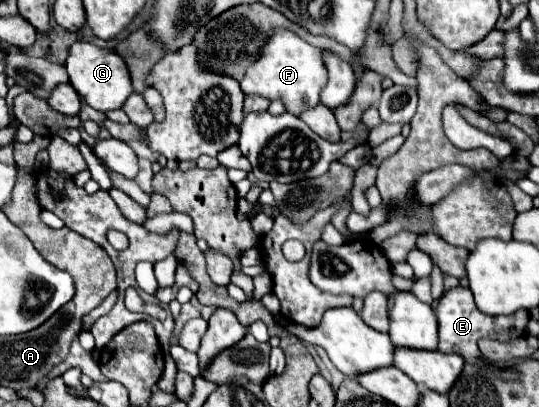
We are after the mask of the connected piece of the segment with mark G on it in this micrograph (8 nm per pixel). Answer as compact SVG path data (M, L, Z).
M75 42L69 48L69 56L65 60L65 68L67 68L67 74L69 74L71 86L95 110L107 112L107 110L121 108L123 102L133 94L129 70L127 70L125 62L123 62L123 58L119 54L115 54L113 50L97 48L93 44L89 44L89 42Z

